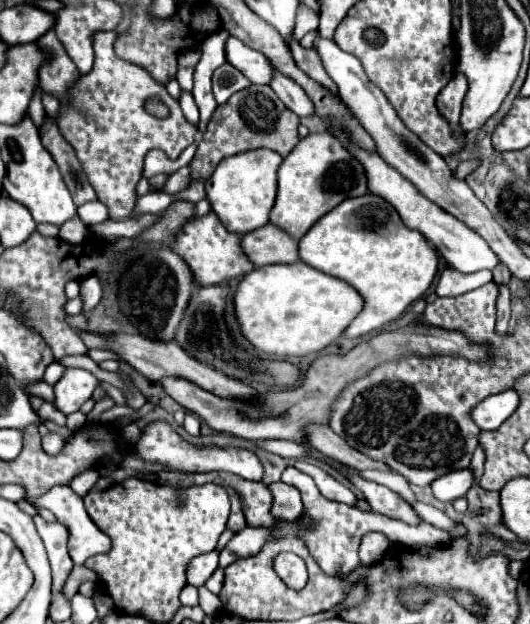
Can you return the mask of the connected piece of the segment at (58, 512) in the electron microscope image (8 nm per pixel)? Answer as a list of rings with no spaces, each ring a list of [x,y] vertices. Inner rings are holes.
[[[55,486],[37,498],[35,506],[51,510],[57,522],[67,526],[67,546],[75,564],[83,564],[89,556],[109,550],[109,538],[93,524],[85,512],[83,498],[79,498],[69,486]]]

